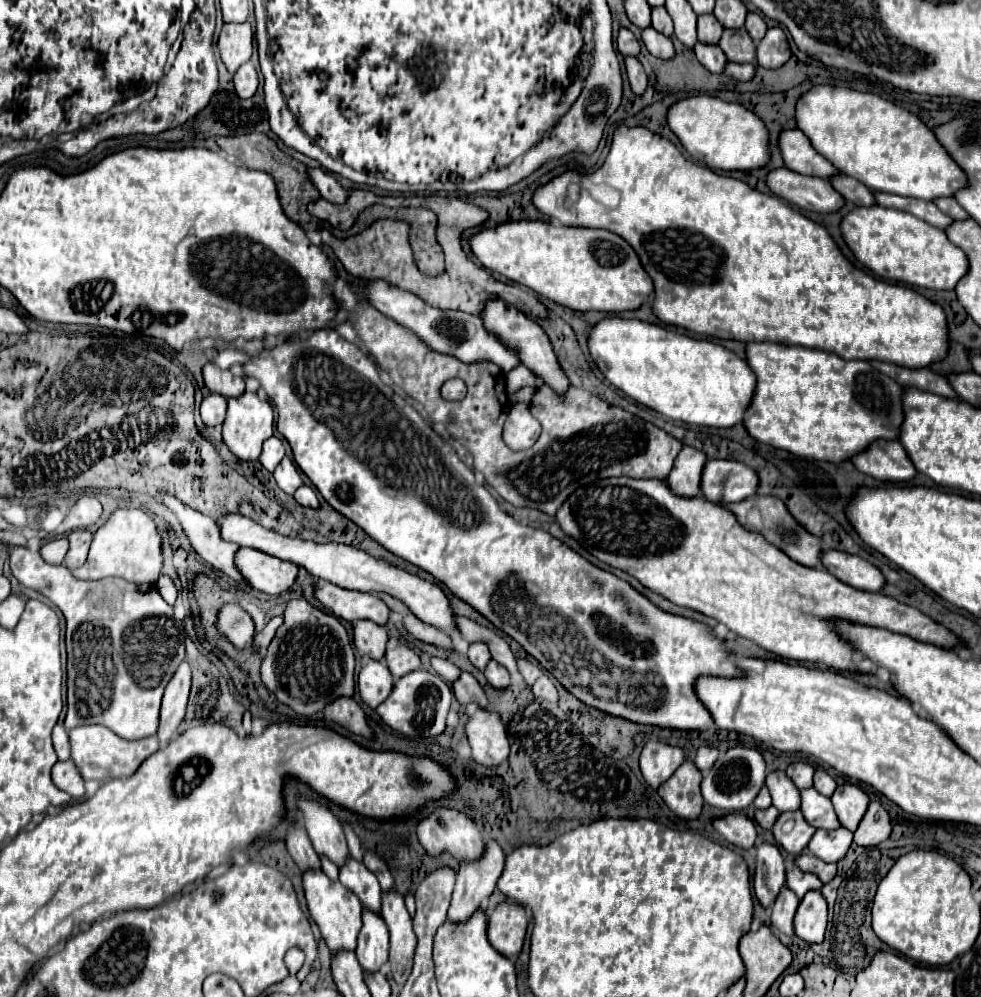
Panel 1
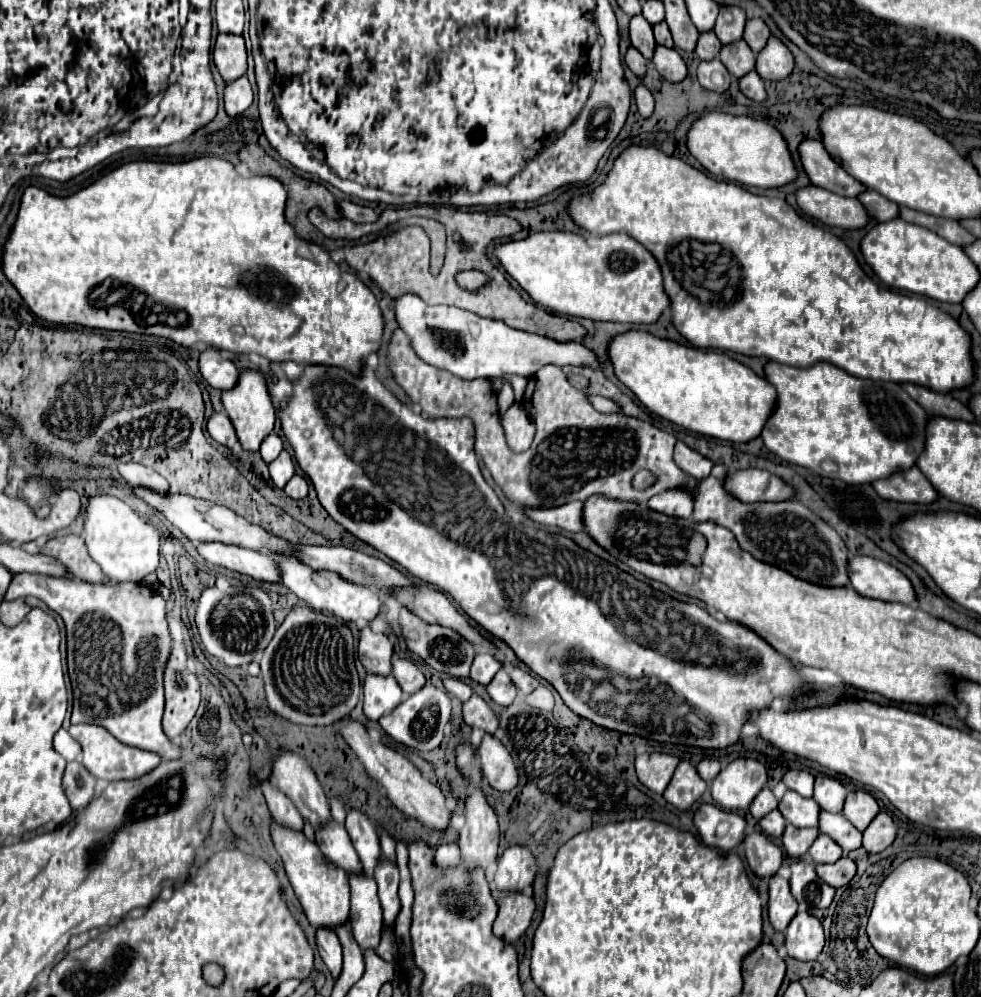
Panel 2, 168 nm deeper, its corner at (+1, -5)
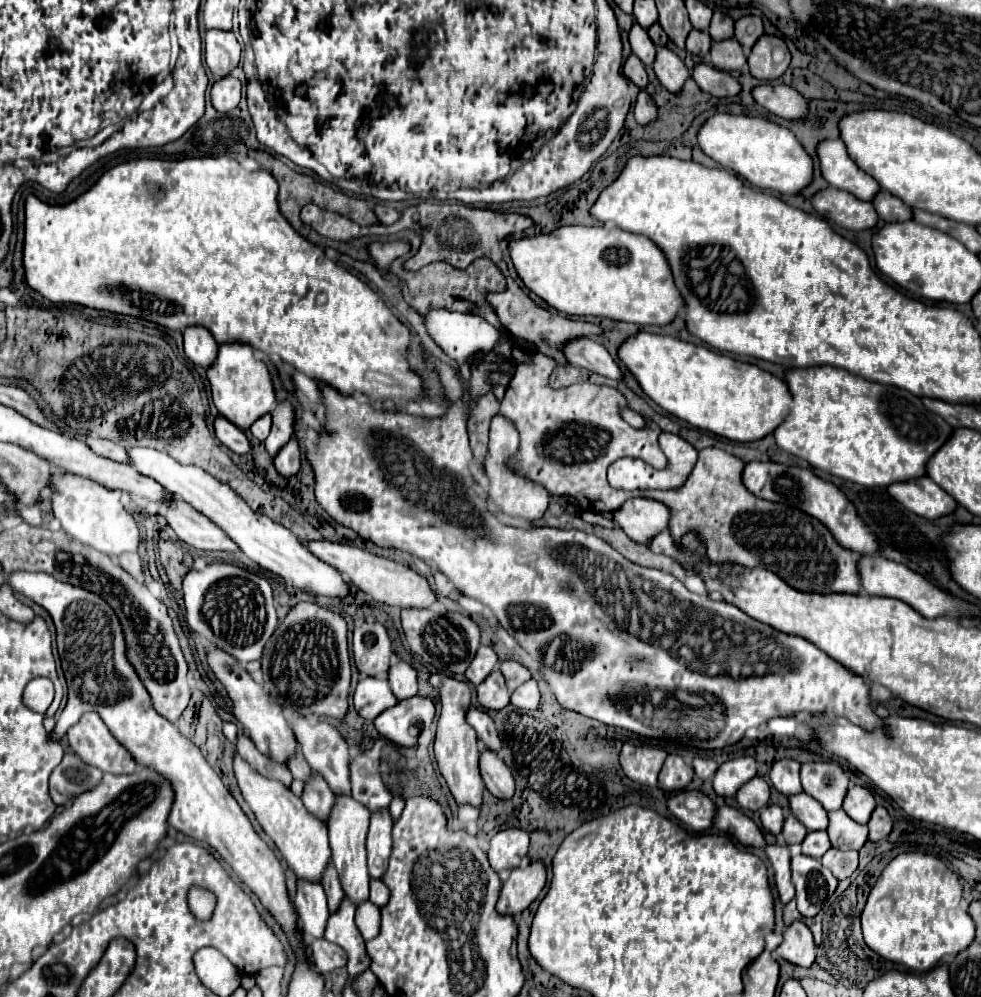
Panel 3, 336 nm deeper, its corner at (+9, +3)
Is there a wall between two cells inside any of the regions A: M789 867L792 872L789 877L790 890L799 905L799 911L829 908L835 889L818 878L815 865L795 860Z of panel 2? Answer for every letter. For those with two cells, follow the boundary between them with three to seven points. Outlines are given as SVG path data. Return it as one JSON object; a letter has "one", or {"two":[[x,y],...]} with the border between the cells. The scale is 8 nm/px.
{"A":"one"}

